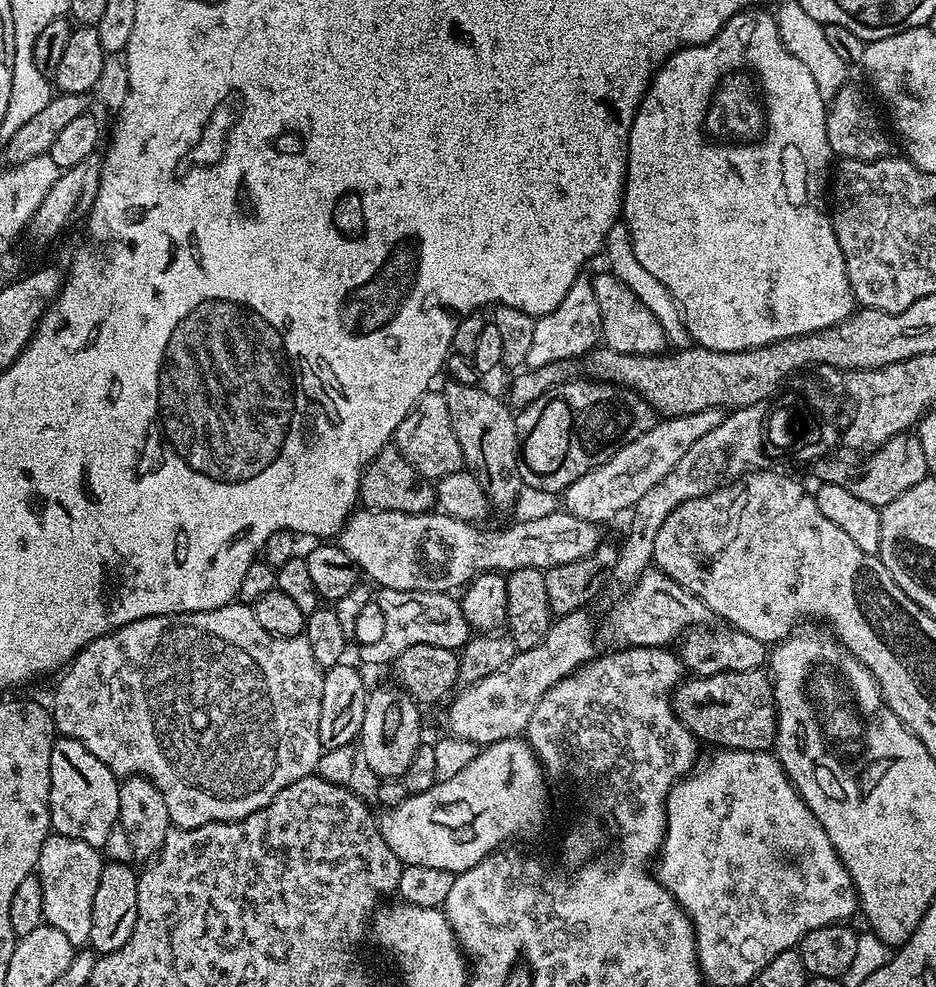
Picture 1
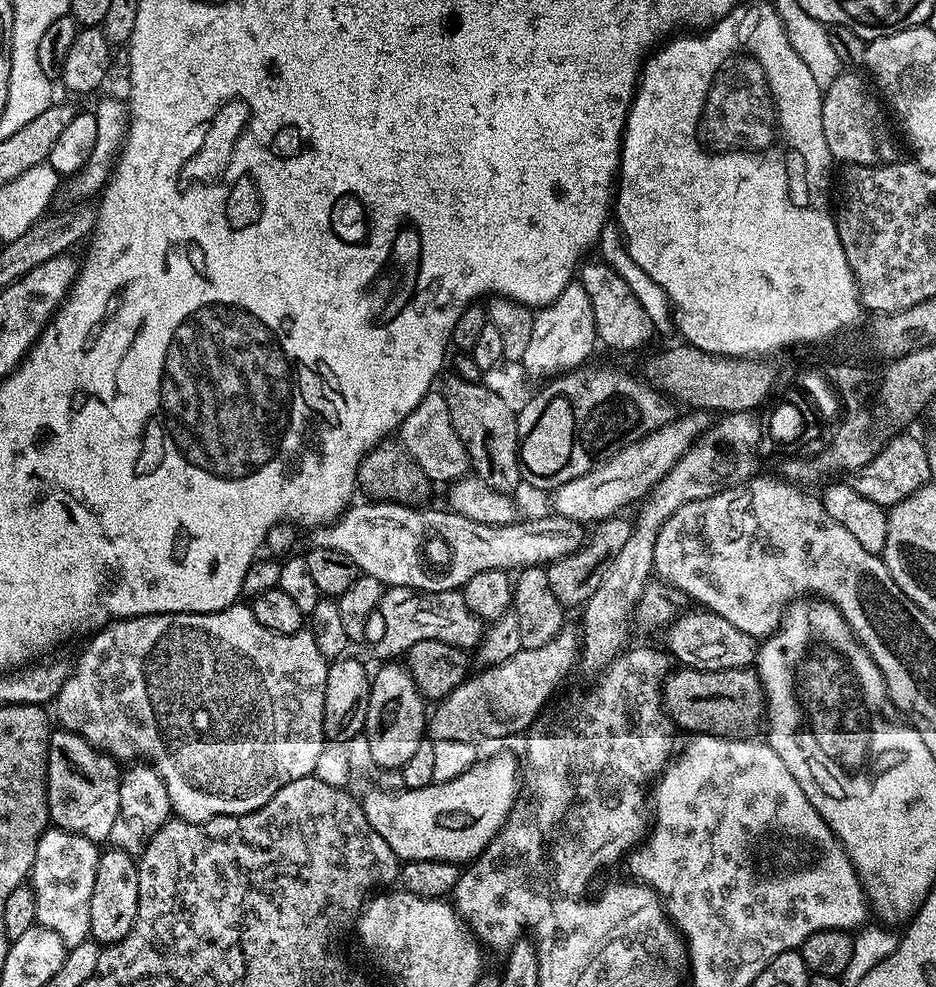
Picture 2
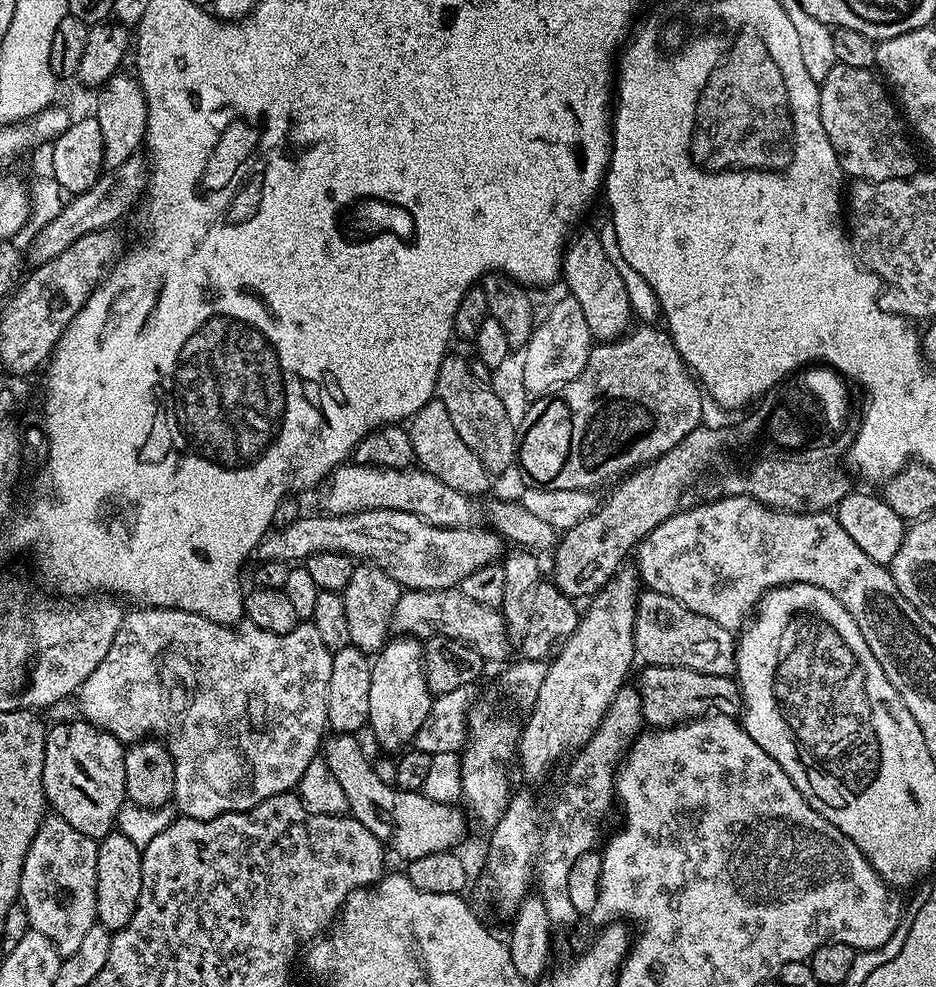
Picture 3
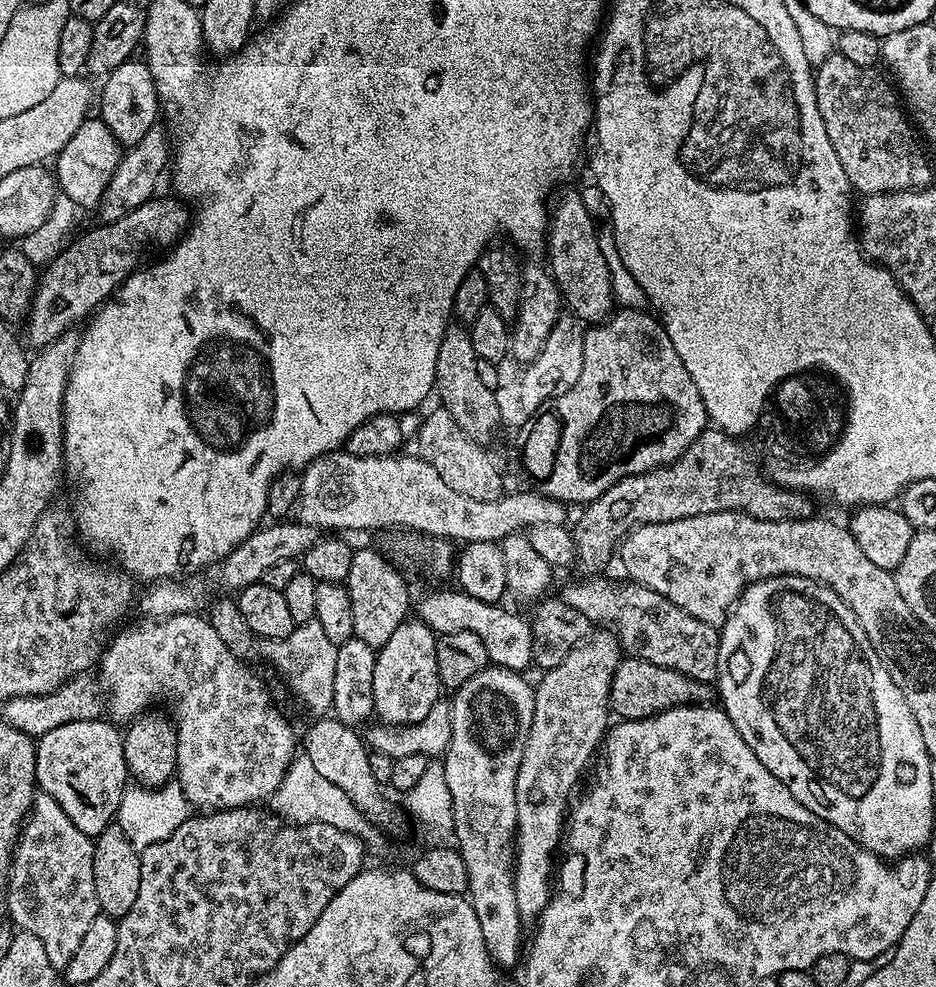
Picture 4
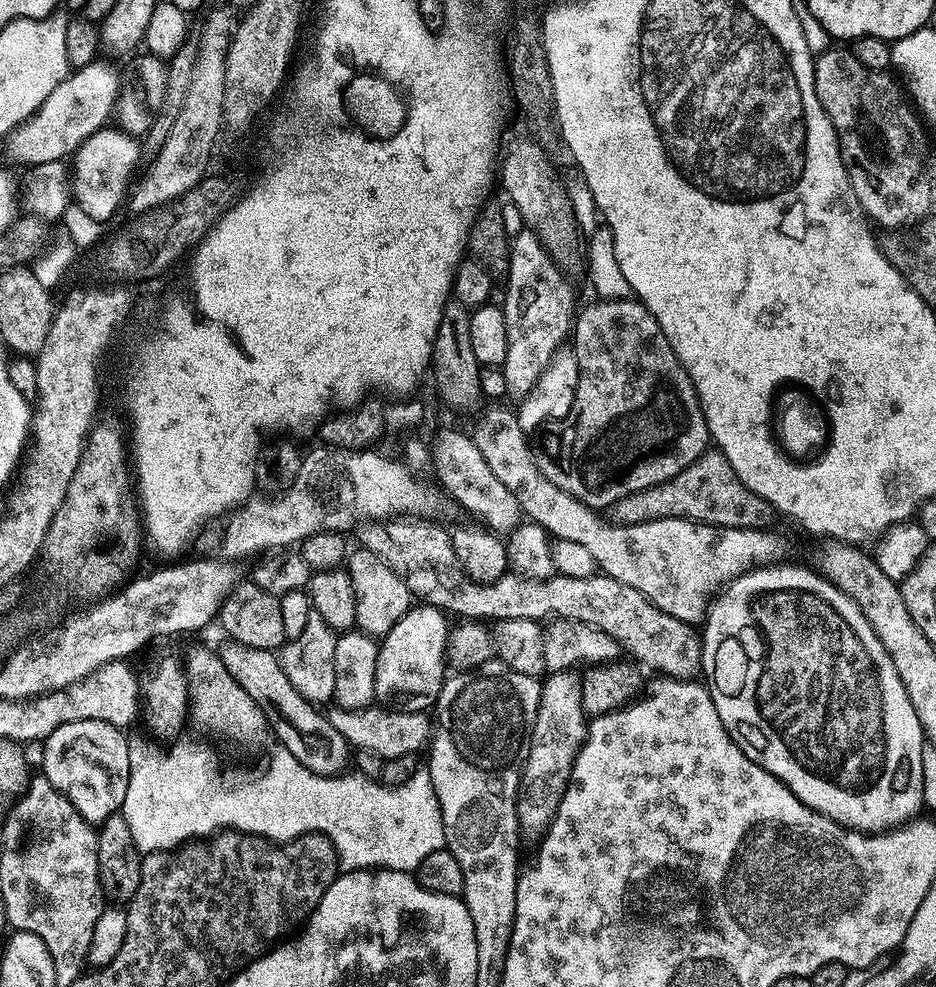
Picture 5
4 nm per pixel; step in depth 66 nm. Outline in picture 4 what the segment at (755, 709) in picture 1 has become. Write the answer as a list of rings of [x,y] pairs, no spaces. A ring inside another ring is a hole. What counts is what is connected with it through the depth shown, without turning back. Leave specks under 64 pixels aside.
[[[621,659],[613,672],[612,685],[609,688],[608,703],[617,717],[626,720],[640,720],[644,716],[653,716],[676,708],[680,704],[706,704],[714,696],[711,683],[695,680],[686,674],[678,674],[678,670],[670,670],[662,666],[654,666],[654,662]]]

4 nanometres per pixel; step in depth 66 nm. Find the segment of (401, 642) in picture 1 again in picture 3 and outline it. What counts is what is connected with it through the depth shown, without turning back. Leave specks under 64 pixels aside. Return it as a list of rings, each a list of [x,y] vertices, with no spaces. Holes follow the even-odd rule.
[[[459,587],[401,591],[398,606],[394,606],[390,628],[393,633],[404,638],[441,635],[461,640],[471,644],[474,650],[478,650],[478,654],[489,665],[500,663],[503,665],[509,659],[507,656],[511,654],[512,648],[514,652],[514,640],[508,635],[508,627],[503,615],[497,609],[481,606],[480,603],[466,598],[466,594],[462,594]]]

